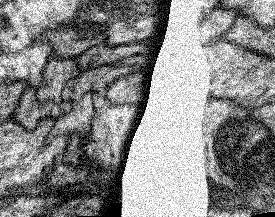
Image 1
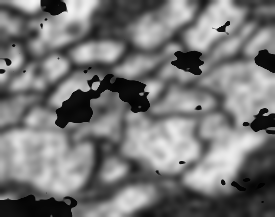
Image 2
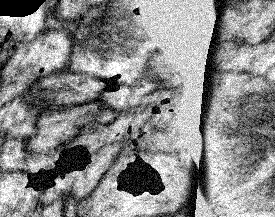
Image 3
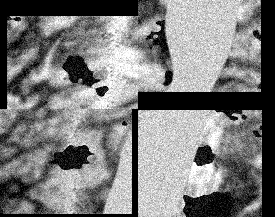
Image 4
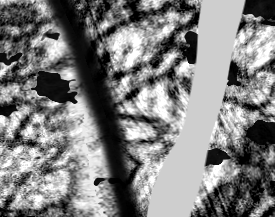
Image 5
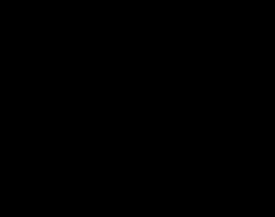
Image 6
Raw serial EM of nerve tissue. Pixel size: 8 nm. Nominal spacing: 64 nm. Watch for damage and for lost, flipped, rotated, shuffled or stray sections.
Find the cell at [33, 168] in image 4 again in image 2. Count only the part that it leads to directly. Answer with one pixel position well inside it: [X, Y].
[109, 125]

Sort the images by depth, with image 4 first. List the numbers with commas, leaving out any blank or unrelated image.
4, 3, 5, 1, 2

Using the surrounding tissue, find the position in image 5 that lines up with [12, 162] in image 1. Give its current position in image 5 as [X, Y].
[34, 171]

